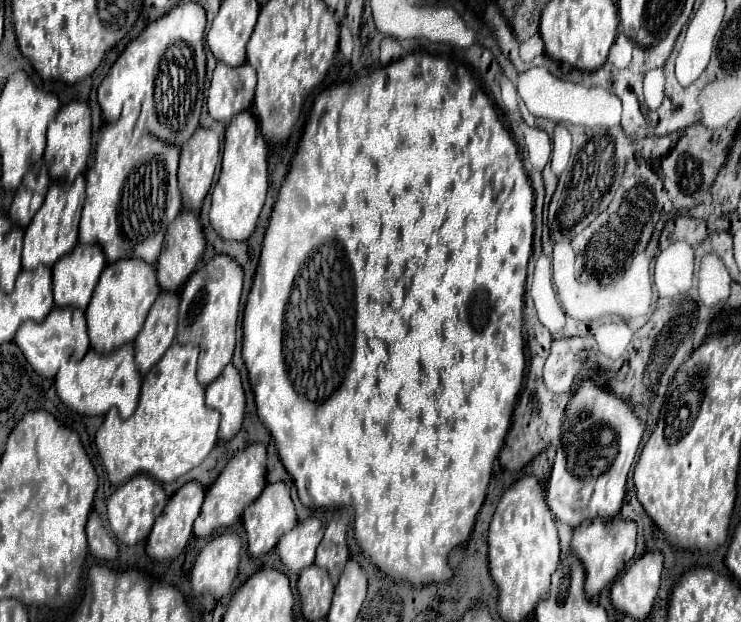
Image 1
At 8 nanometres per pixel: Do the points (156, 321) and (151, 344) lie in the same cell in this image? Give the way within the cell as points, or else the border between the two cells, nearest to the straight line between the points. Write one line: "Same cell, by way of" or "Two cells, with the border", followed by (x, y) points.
Same cell, by way of (147, 331)

